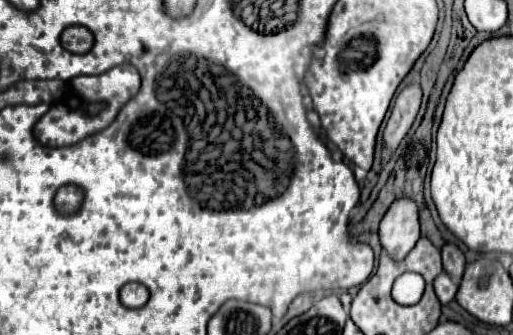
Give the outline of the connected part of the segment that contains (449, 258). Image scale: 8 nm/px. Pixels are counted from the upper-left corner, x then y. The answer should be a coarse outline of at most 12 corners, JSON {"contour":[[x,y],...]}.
{"contour":[[445,245],[443,269],[461,283],[465,265],[463,253],[455,245]]}

